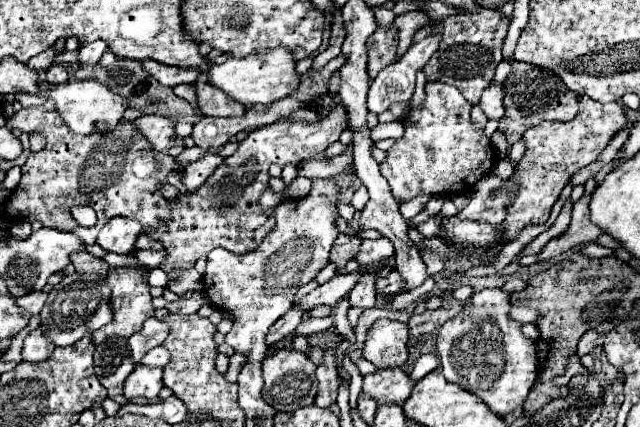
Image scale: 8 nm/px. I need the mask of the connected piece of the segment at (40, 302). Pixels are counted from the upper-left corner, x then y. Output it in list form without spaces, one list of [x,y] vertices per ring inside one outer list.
[[[30,291],[28,295],[18,297],[16,303],[18,303],[18,307],[30,311],[32,315],[38,315],[46,303],[46,293],[44,291]]]

